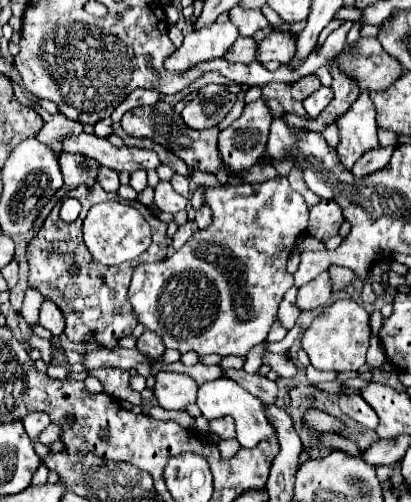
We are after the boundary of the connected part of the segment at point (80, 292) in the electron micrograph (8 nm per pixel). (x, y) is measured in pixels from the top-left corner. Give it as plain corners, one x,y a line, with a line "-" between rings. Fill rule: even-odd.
95,184
93,188
79,186
69,190
63,196
63,200
55,204
55,208
47,216
39,232
27,244
25,256
29,262
29,288
35,288
37,292
41,292
45,298
49,298
59,306
59,310
65,316
65,336
71,342
95,342
105,348
115,348
117,340
121,336
131,334
131,330
137,326
137,318
131,310
131,304
127,302
127,286
131,280
133,266
139,262
159,262
167,256
167,224
157,220
157,216
149,208
139,204
139,212
149,222
153,232
153,242
149,250
137,260
123,262
119,266
103,266
95,262
87,252
87,248
81,244
81,222
93,204
107,200
107,192
99,184
-
69,196
79,198
79,202
83,204
83,210
75,222
63,222
59,216
61,202
-
71,264
79,264
77,276
69,276
67,268

